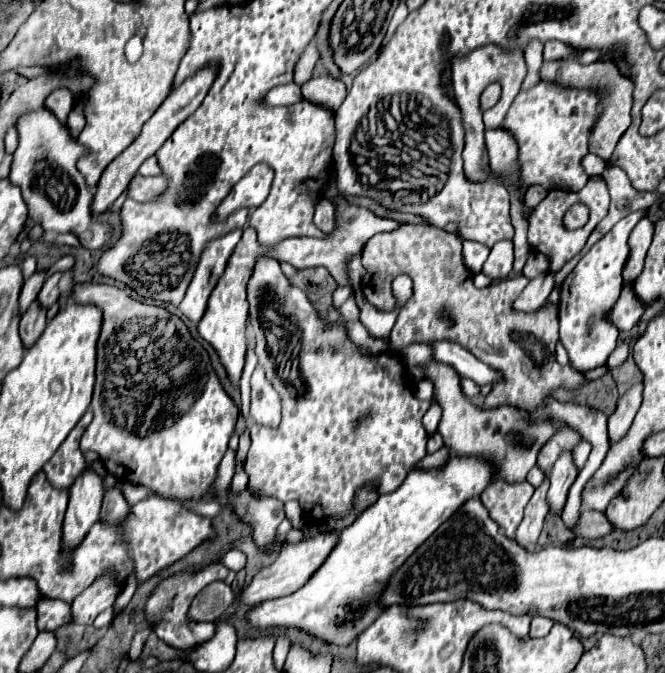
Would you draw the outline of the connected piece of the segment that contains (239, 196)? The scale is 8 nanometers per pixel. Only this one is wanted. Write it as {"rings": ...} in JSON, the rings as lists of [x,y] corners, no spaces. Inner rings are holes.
{"rings":[[[265,164],[255,166],[245,178],[239,180],[239,184],[231,190],[231,194],[221,202],[221,206],[217,208],[217,216],[225,218],[243,206],[247,206],[247,208],[261,206],[265,202],[265,198],[269,196],[271,182],[273,182],[271,168]]]}

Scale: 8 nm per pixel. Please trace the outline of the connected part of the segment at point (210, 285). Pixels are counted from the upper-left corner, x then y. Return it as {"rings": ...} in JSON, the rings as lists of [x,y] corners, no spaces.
{"rings":[[[235,228],[227,234],[211,240],[211,244],[207,244],[207,248],[203,250],[203,256],[199,258],[195,276],[187,288],[183,302],[179,304],[179,310],[191,322],[197,324],[203,318],[205,308],[207,308],[207,300],[209,300],[217,280],[221,278],[225,264],[241,238],[241,232],[243,232],[241,228]]]}

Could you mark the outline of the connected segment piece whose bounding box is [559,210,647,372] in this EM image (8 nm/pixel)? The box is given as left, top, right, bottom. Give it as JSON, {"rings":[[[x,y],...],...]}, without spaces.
{"rings":[[[647,210],[631,212],[623,220],[619,220],[599,242],[593,244],[593,248],[579,260],[579,264],[573,268],[573,272],[563,280],[561,284],[561,300],[559,300],[559,340],[565,346],[571,366],[579,372],[593,370],[597,366],[605,366],[609,354],[617,346],[619,330],[613,322],[605,320],[607,312],[613,308],[621,286],[623,286],[623,266],[629,256],[627,238],[635,224],[647,216]]]}

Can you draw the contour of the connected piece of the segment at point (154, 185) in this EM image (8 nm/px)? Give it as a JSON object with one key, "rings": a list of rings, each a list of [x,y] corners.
{"rings":[[[135,174],[135,178],[129,184],[129,198],[137,200],[137,202],[153,202],[165,190],[167,190],[167,178],[163,174],[151,176],[151,178],[143,178],[143,176]]]}

